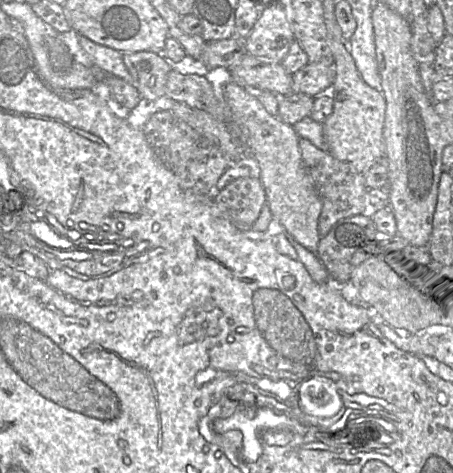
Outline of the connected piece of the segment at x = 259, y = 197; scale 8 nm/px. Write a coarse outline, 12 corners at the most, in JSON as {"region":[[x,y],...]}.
{"region":[[258,176],[238,178],[214,199],[243,233],[266,204]]}

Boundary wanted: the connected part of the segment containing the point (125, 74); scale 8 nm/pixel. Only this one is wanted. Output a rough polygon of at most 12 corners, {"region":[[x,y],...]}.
{"region":[[82,35],[79,43],[92,66],[127,82],[132,76],[122,52]]}

